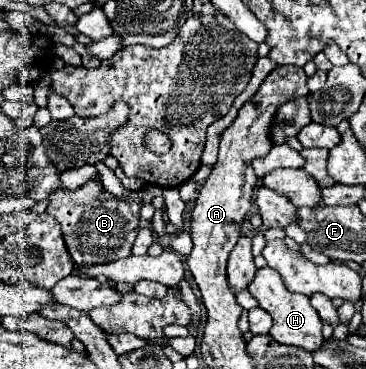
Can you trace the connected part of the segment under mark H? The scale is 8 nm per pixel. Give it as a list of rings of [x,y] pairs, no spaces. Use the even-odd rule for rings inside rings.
[[[270,267],[258,269],[256,275],[254,275],[254,281],[248,285],[248,291],[258,299],[260,307],[266,309],[270,313],[270,317],[274,319],[270,335],[278,343],[304,347],[306,351],[314,351],[316,347],[322,345],[322,341],[324,341],[324,337],[322,337],[322,321],[320,321],[316,309],[310,305],[310,299],[306,295],[290,293],[276,269],[270,269]]]

